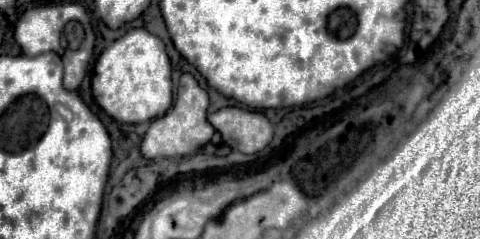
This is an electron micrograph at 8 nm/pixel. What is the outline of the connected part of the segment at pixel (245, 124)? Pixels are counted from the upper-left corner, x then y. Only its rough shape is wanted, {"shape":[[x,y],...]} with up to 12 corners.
{"shape":[[228,106],[208,122],[242,154],[264,150],[274,134],[262,112]]}

